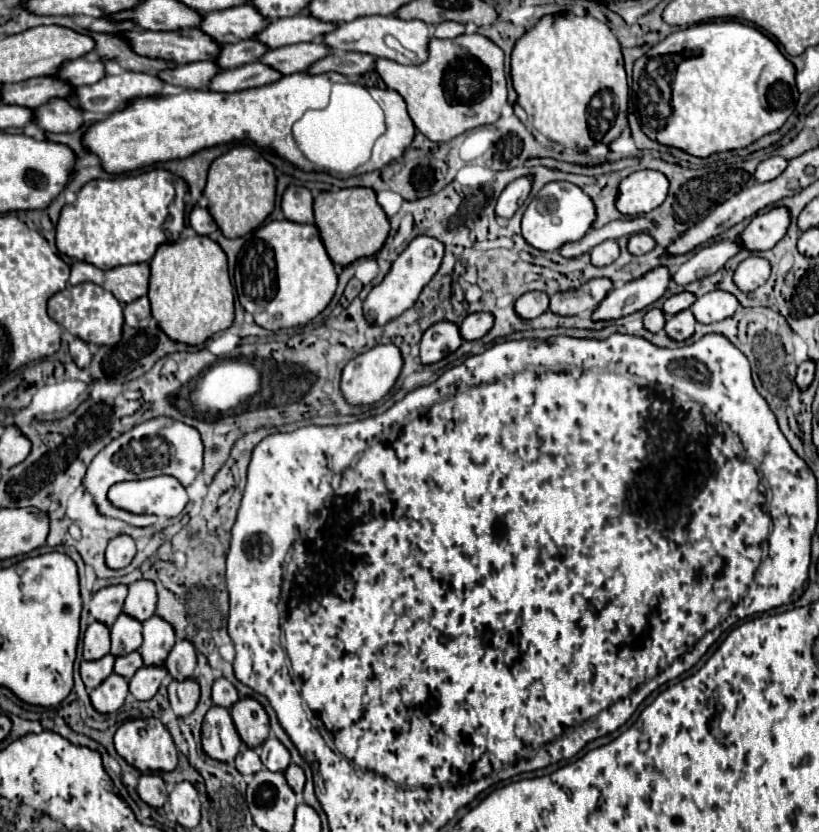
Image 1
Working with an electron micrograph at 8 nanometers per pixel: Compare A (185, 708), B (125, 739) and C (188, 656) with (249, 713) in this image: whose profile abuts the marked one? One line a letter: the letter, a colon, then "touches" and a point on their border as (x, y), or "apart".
A: apart
B: apart
C: apart

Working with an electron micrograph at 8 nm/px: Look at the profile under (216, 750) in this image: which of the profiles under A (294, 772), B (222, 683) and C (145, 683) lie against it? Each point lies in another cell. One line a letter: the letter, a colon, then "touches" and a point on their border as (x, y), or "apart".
A: apart
B: touches (221, 706)
C: apart

